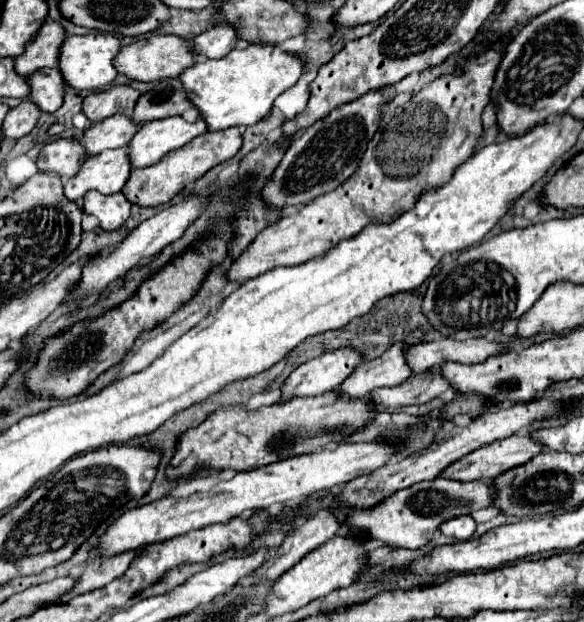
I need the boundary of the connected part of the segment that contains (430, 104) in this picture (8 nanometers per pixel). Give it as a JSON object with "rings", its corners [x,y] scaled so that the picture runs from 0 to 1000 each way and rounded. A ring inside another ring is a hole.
{"rings":[[[849,68],[829,87],[801,93],[774,119],[729,135],[695,167],[661,186],[630,232],[610,280],[575,305],[452,367],[394,424],[384,441],[387,450],[418,457],[455,434],[507,428],[510,421],[541,415],[575,395],[575,389],[610,379],[634,357],[668,360],[702,338],[726,305],[764,296],[774,277],[812,248],[815,222],[825,212],[825,180],[839,164],[846,116],[856,103],[856,80],[860,68]],[[702,225],[709,225],[709,232],[702,232]]]}

